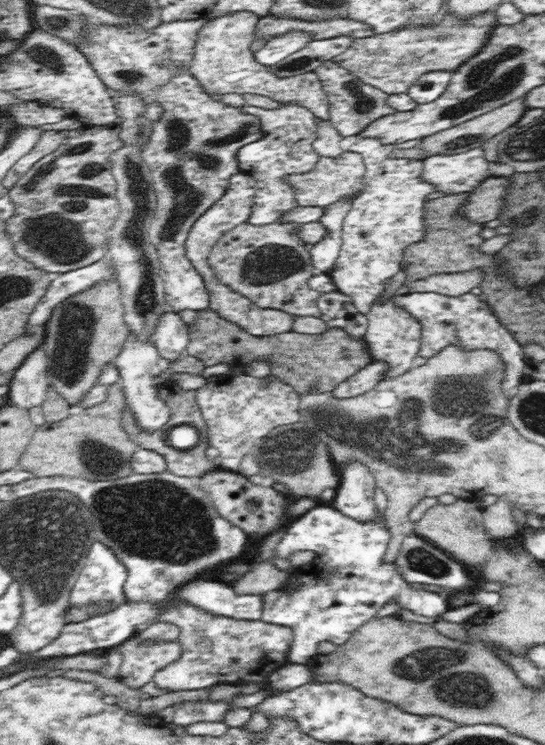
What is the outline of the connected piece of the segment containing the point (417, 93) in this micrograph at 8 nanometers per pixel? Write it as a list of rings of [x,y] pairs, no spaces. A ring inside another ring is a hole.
[[[432,70],[422,74],[418,82],[414,82],[410,90],[406,90],[406,94],[418,104],[426,104],[426,102],[432,104],[446,92],[446,88],[450,86],[450,80],[452,80],[450,70]]]

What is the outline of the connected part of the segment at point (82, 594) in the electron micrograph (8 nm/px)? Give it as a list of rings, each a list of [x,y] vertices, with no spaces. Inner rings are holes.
[[[96,542],[90,546],[88,550],[88,560],[84,560],[82,564],[82,574],[78,576],[78,580],[74,582],[74,588],[70,592],[70,606],[96,606],[98,614],[104,614],[106,608],[114,610],[114,606],[122,606],[126,604],[126,596],[124,596],[124,584],[126,584],[126,576],[128,570],[118,562],[118,558],[114,556],[114,552],[110,548],[106,548],[104,544]]]

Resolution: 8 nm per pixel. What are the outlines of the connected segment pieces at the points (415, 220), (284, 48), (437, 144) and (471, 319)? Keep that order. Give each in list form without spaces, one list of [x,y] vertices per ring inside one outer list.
[[[352,136],[344,138],[340,146],[344,152],[358,152],[364,156],[366,174],[362,182],[366,186],[354,196],[352,210],[344,218],[344,244],[340,258],[330,270],[330,278],[336,284],[336,290],[350,296],[356,310],[362,316],[368,316],[384,294],[386,284],[402,270],[404,250],[424,238],[424,202],[426,196],[436,190],[432,184],[420,180],[422,160],[390,160],[388,154],[394,146],[382,144],[378,138]]]
[[[292,32],[292,34],[282,34],[272,38],[270,42],[266,42],[264,48],[260,48],[254,58],[258,64],[262,66],[276,66],[278,62],[282,62],[284,58],[288,58],[290,54],[296,54],[298,50],[302,50],[306,44],[310,44],[314,38],[306,32]]]
[[[518,98],[514,102],[508,102],[506,106],[500,106],[496,110],[490,110],[488,114],[482,114],[470,122],[462,122],[450,130],[442,130],[438,134],[426,136],[420,140],[416,148],[424,152],[424,160],[434,154],[462,154],[466,150],[476,148],[476,144],[486,142],[488,138],[504,132],[506,128],[514,126],[522,114],[528,110],[524,104],[524,98]]]
[[[412,292],[412,294],[396,296],[394,304],[398,304],[402,312],[408,312],[414,320],[420,322],[422,350],[416,358],[418,368],[428,364],[430,358],[446,350],[448,346],[456,346],[456,348],[462,348],[462,352],[474,352],[474,350],[494,352],[500,358],[500,362],[506,364],[502,392],[508,400],[512,400],[516,396],[518,386],[528,380],[528,358],[524,356],[522,342],[518,342],[506,328],[502,328],[502,324],[498,324],[498,316],[490,312],[490,308],[486,306],[486,302],[482,302],[482,298],[474,294],[446,296],[438,292]]]

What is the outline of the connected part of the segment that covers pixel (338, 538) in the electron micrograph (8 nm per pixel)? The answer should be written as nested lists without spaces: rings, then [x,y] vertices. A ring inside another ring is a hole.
[[[382,488],[374,490],[374,508],[376,508],[376,518],[370,522],[358,522],[356,518],[350,518],[346,514],[340,514],[336,508],[332,508],[330,504],[318,504],[316,508],[312,508],[310,512],[306,512],[304,516],[296,518],[288,528],[284,538],[278,542],[274,556],[278,560],[290,560],[292,554],[296,552],[314,552],[316,558],[314,562],[310,562],[310,566],[306,568],[294,568],[294,572],[290,576],[298,578],[298,588],[296,590],[286,590],[284,586],[278,586],[278,590],[270,590],[268,594],[260,594],[262,596],[262,620],[272,624],[272,626],[288,626],[294,632],[294,642],[290,646],[288,652],[288,662],[292,664],[310,664],[312,658],[316,656],[318,644],[320,642],[332,642],[336,646],[346,644],[354,632],[364,626],[366,622],[370,622],[376,612],[390,600],[396,598],[402,608],[412,610],[418,616],[430,616],[436,618],[440,614],[444,614],[450,608],[450,602],[436,592],[430,590],[418,590],[416,586],[408,584],[402,574],[394,568],[392,562],[386,562],[386,546],[392,538],[392,532],[388,528],[386,522],[386,508],[388,508],[388,496],[384,494]]]

